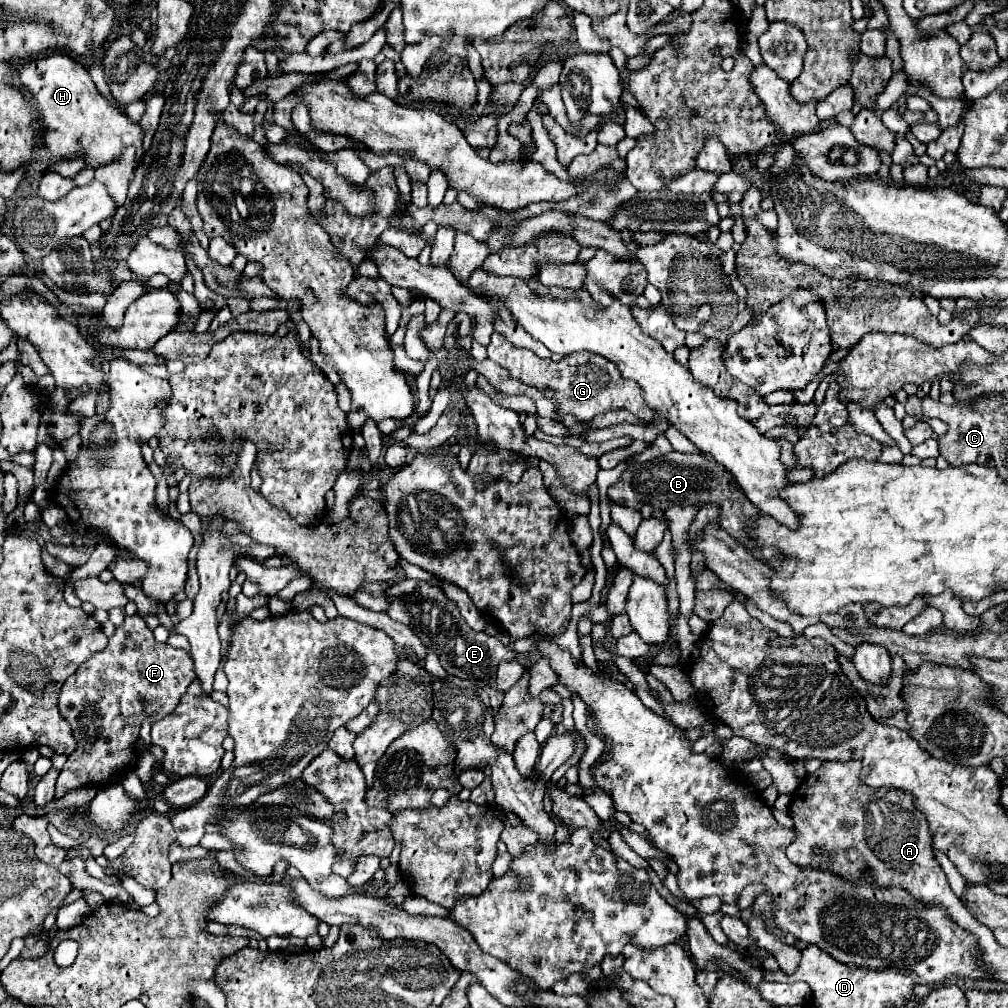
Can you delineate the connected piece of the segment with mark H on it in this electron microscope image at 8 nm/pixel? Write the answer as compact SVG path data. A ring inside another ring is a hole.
M50 55L50 59L24 63L20 81L30 89L40 107L40 119L48 131L42 141L52 153L52 161L82 153L88 167L98 167L100 163L118 159L126 145L134 145L136 155L142 157L142 129L122 111L114 109L114 105L98 93L90 73L68 55Z

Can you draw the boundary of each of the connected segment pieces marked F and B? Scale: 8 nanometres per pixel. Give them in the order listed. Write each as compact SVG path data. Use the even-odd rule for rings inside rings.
M140 615L126 617L124 625L108 641L108 647L82 663L60 691L60 715L70 723L78 745L60 771L56 799L84 785L106 785L120 779L112 775L134 767L136 755L132 747L142 719L152 713L154 719L172 713L192 681L194 667L184 649L158 643Z
M672 451L668 455L640 463L636 467L632 467L630 471L626 471L618 483L608 487L608 499L616 505L630 507L636 511L646 503L650 503L658 509L664 509L664 511L670 505L702 507L704 503L716 503L722 509L722 527L754 555L754 549L750 549L750 543L746 541L744 527L746 527L746 521L750 517L758 517L760 511L752 509L752 503L746 499L746 495L740 489L730 487L730 479L732 479L732 475L720 463L716 463L712 457Z

